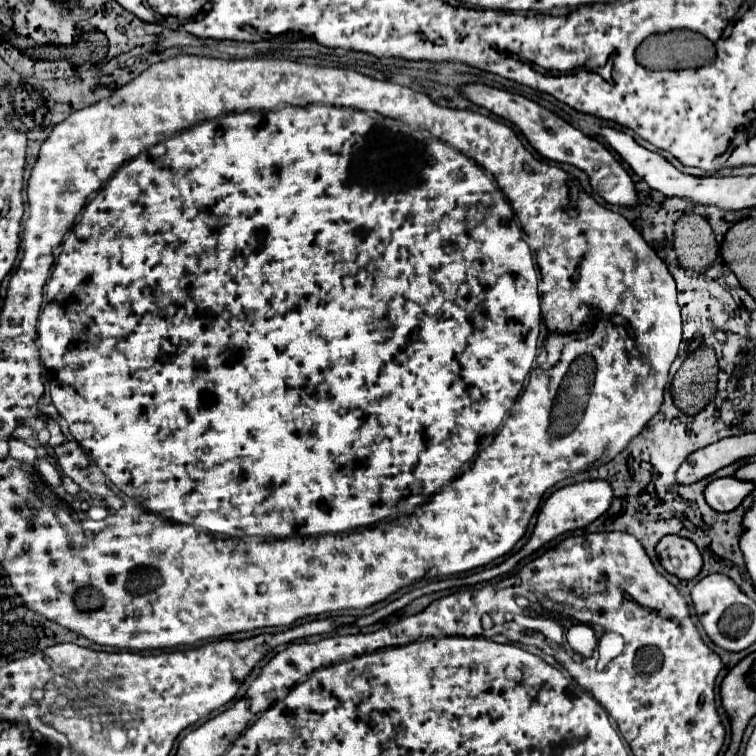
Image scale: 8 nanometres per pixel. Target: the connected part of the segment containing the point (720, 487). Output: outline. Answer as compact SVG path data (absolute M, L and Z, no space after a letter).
M717 478L711 480L705 488L705 500L707 504L717 512L731 512L737 508L743 498L753 490L755 486L751 482L743 482L737 478Z

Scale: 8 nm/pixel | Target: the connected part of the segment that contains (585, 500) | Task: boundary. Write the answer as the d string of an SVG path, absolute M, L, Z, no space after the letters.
M585 480L585 482L575 482L575 484L569 484L569 486L563 486L559 490L555 490L543 504L539 516L537 516L537 524L535 524L535 530L533 530L533 536L531 540L515 554L511 554L505 562L497 564L497 566L491 566L491 568L485 568L481 572L475 572L467 578L459 578L457 584L479 584L479 582L485 582L485 580L491 580L499 574L505 574L509 572L519 560L523 560L525 556L537 552L539 548L543 548L545 544L549 544L551 540L555 540L557 536L563 536L565 532L575 532L575 530L581 530L585 528L587 524L591 524L593 520L597 520L603 512L607 512L607 508L611 506L611 500L613 500L613 488L607 480Z

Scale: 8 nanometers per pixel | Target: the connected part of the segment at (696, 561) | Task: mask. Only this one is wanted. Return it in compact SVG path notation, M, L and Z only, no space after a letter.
M663 536L655 550L661 566L681 580L695 578L703 566L697 546L687 538Z

